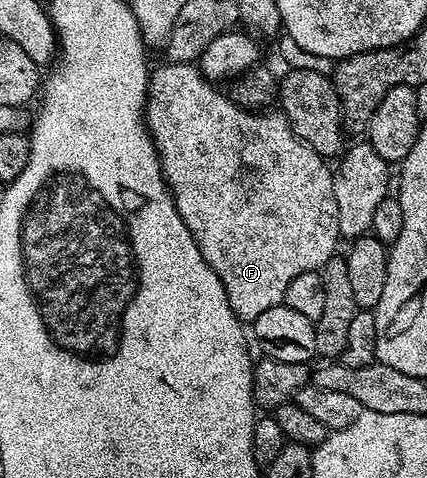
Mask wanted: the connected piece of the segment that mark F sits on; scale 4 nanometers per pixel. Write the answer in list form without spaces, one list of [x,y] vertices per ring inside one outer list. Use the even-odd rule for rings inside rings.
[[[162,62],[158,69],[151,71],[146,86],[146,106],[144,119],[150,137],[154,139],[154,149],[158,151],[158,160],[162,164],[162,172],[166,176],[166,184],[174,195],[174,205],[184,218],[184,226],[194,236],[200,254],[212,270],[220,278],[224,290],[228,294],[228,302],[235,316],[243,322],[252,322],[264,314],[264,310],[272,310],[272,306],[283,303],[292,278],[305,272],[317,272],[339,251],[338,219],[336,218],[336,194],[334,193],[334,172],[327,161],[316,150],[298,139],[298,135],[290,129],[288,118],[281,110],[263,110],[259,113],[249,112],[247,108],[236,106],[230,101],[225,91],[217,92],[215,85],[203,76],[201,69],[193,63],[172,64]]]

